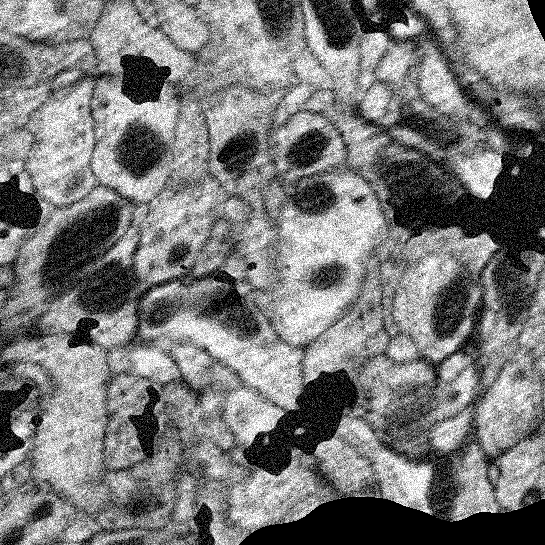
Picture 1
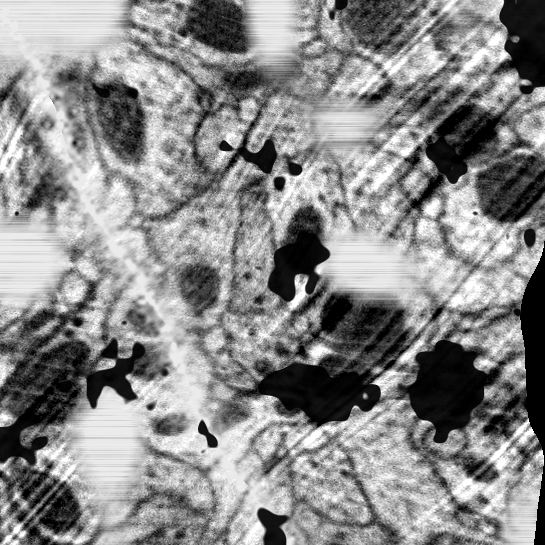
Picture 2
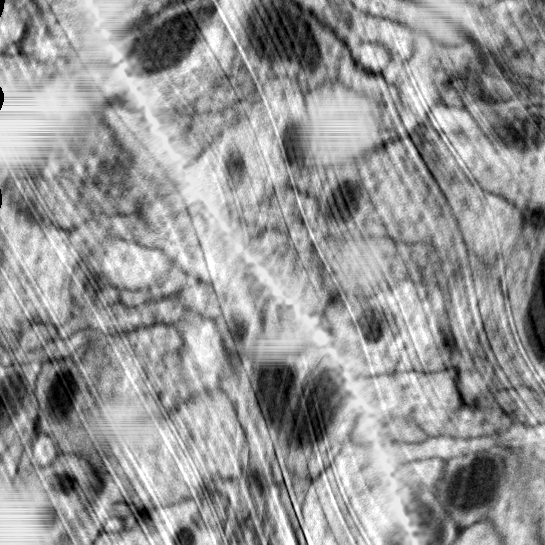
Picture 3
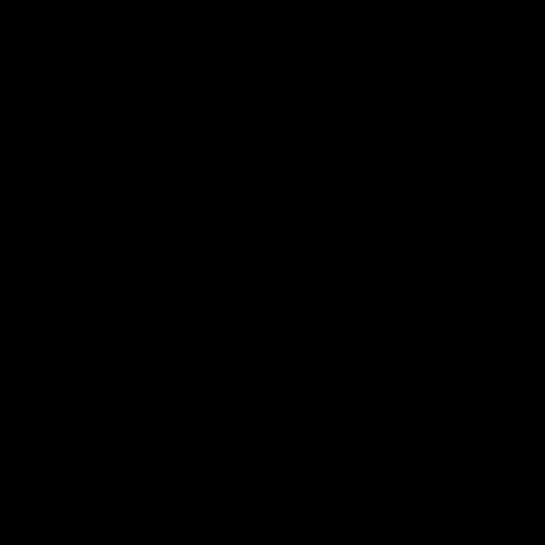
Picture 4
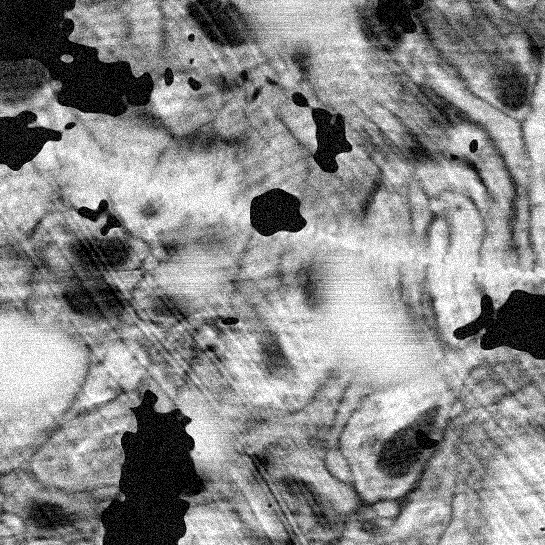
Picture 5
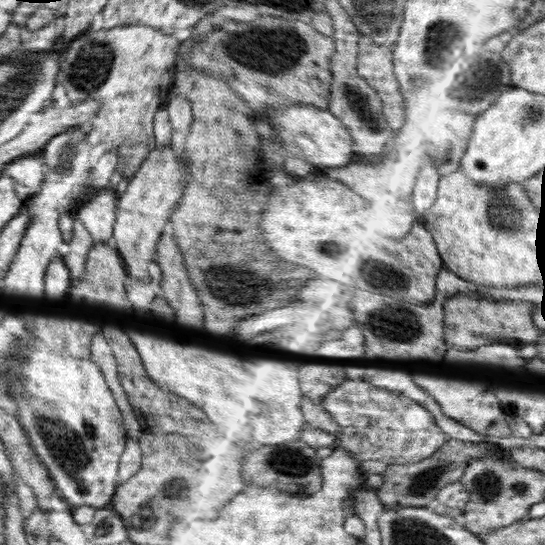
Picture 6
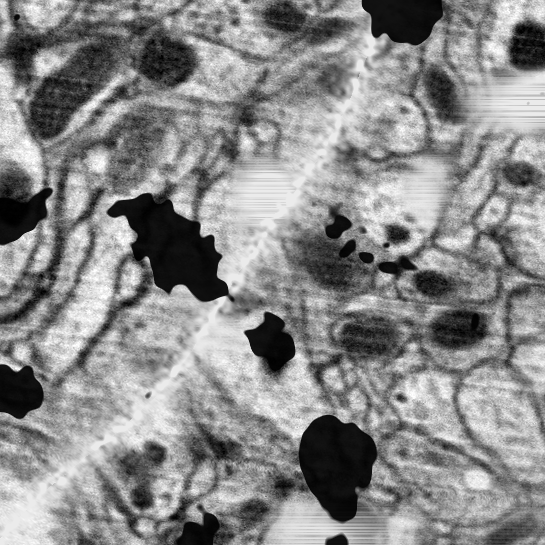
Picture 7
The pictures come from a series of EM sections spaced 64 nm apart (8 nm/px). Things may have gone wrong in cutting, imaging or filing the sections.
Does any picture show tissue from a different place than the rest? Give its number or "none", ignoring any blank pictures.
none

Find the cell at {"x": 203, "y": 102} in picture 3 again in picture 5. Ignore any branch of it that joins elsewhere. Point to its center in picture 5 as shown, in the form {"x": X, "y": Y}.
{"x": 360, "y": 386}

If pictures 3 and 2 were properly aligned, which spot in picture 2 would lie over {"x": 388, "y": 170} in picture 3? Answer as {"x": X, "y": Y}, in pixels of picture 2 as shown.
{"x": 178, "y": 243}

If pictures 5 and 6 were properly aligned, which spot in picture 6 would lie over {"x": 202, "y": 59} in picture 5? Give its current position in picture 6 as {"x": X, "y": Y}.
{"x": 294, "y": 96}

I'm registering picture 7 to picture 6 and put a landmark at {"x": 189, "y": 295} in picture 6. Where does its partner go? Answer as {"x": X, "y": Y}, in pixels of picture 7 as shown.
{"x": 288, "y": 268}

